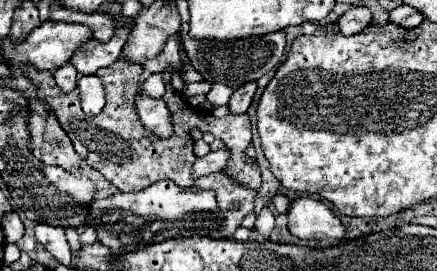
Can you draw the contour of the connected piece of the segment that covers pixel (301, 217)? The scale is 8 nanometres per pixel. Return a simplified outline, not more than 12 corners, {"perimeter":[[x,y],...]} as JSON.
{"perimeter":[[310,197],[292,201],[288,229],[298,239],[340,241],[342,221]]}

